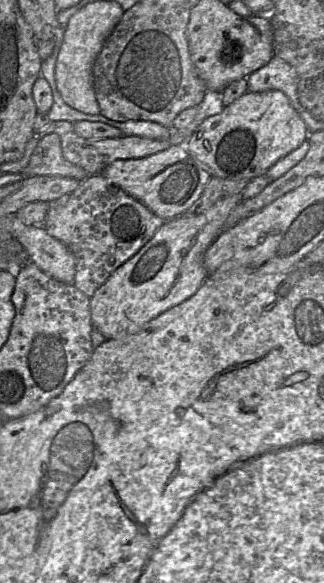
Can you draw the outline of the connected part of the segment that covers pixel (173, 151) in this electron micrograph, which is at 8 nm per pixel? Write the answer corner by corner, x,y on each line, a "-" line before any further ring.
183,144
171,145
165,150
143,158
116,160
109,164
101,175
143,203
163,220
184,214
201,196
212,177

